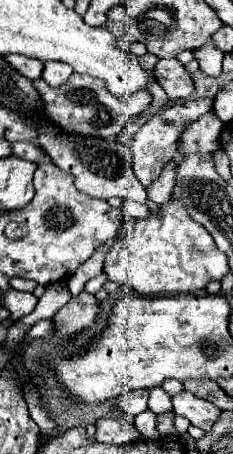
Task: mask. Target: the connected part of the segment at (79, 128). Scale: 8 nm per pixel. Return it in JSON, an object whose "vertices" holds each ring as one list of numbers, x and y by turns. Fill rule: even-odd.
{"vertices":[[74,73,66,81,66,85,62,85,60,89,48,89,48,85,44,85,42,79,34,81,34,85,44,99,44,115,56,121,60,129,70,131,70,133,86,133,92,137,104,137,104,139,116,137,132,117,144,113,146,107,152,103,152,95,148,91,128,93,124,95,124,99,118,99,106,89,104,81,96,77,88,77,88,75,78,75,78,73]]}

